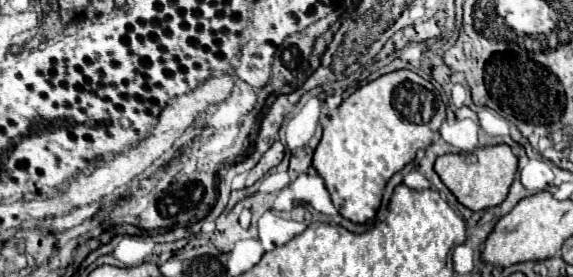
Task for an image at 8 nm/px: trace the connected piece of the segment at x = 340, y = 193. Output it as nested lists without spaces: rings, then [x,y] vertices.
[[[396,70],[384,74],[372,80],[370,84],[358,88],[354,94],[350,94],[340,104],[338,112],[330,116],[330,122],[324,126],[322,140],[314,152],[314,168],[324,178],[326,188],[338,212],[344,218],[358,224],[374,220],[382,202],[382,190],[386,182],[408,162],[412,162],[420,148],[426,148],[434,140],[434,128],[436,128],[434,124],[440,126],[442,120],[444,120],[444,104],[440,92],[430,80],[422,78],[412,70]]]

